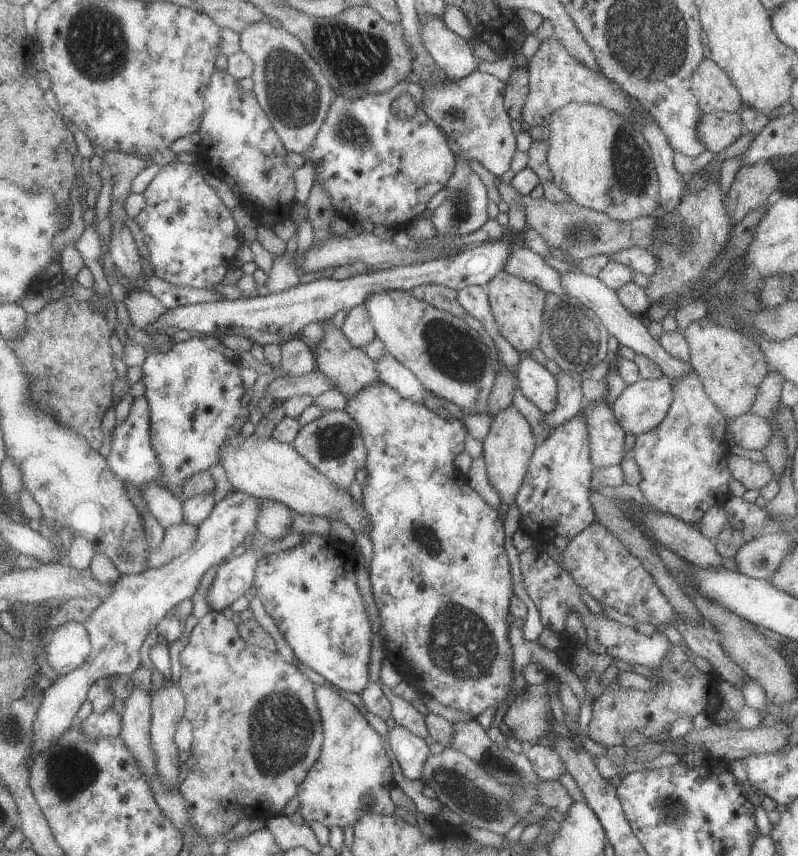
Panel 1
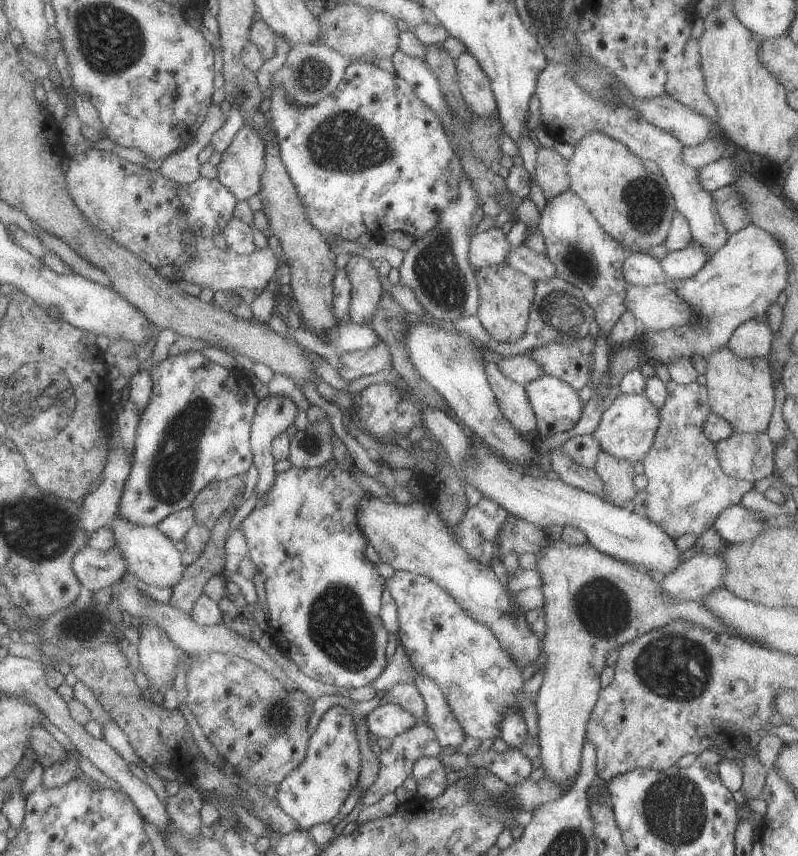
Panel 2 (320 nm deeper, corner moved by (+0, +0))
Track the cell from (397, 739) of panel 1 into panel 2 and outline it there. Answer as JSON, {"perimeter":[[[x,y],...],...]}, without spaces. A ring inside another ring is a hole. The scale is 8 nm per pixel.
{"perimeter":[[[421,757],[412,766],[412,778],[416,782],[414,796],[423,800],[436,799],[444,790],[447,784],[445,776],[448,770],[437,759],[437,757]]]}

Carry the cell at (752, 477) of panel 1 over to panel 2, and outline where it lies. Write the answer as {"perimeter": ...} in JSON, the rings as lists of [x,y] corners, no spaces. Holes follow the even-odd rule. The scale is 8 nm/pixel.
{"perimeter":[[[733,433],[714,445],[718,463],[731,478],[756,483],[775,472],[775,448],[766,433]]]}

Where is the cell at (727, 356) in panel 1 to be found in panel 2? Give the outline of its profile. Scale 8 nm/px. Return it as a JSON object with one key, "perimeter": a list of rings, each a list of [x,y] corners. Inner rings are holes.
{"perimeter":[[[727,347],[711,351],[705,360],[705,388],[710,412],[726,420],[733,429],[733,433],[765,433],[771,418],[771,410],[773,410],[774,390],[768,360],[757,357],[738,357]]]}

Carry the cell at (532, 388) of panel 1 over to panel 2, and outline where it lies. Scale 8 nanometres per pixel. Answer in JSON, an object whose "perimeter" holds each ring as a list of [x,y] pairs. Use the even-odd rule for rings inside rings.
{"perimeter":[[[543,374],[524,389],[536,418],[535,433],[541,437],[565,432],[579,420],[583,404],[577,391],[560,378]]]}

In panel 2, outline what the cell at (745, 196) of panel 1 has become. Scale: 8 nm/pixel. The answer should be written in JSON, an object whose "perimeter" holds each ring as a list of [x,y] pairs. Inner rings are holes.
{"perimeter":[[[723,185],[721,188],[711,191],[710,195],[713,199],[715,210],[718,212],[721,222],[729,235],[749,224],[750,218],[744,210],[740,196],[732,187]]]}

